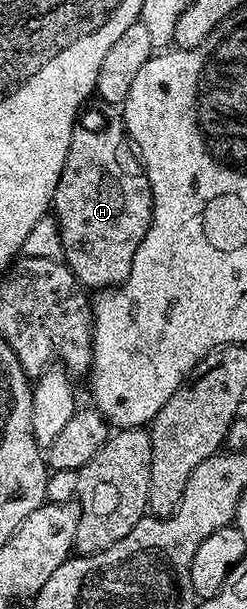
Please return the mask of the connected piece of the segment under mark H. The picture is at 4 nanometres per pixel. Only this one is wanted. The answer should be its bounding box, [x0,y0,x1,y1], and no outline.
[52,106,154,290]

